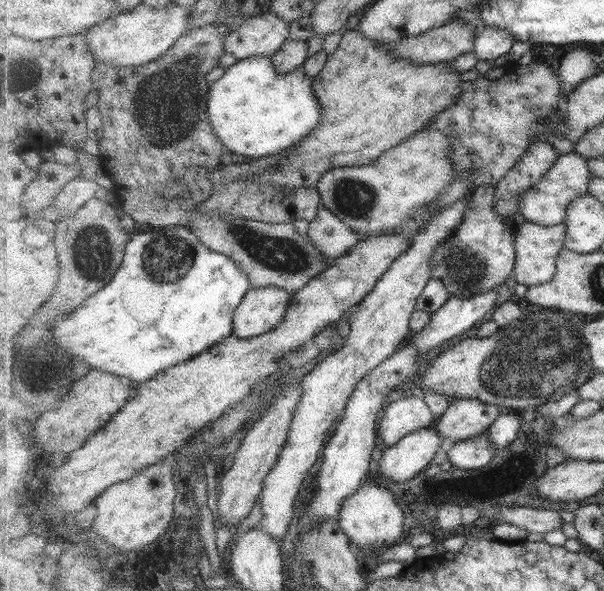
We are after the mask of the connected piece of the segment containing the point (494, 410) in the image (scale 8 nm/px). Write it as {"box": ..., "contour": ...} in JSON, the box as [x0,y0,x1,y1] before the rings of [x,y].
{"box":[436,399,505,442],"contour":[[[454,399],[448,410],[436,421],[438,432],[457,442],[488,432],[493,422],[505,412],[499,404],[482,402],[478,399]]]}

